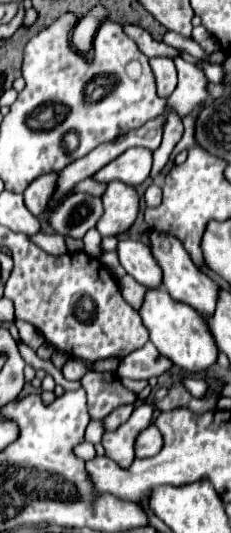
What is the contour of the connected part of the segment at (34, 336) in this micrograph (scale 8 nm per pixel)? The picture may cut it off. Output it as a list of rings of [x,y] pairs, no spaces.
[[[16,321],[16,327],[18,327],[18,331],[20,331],[20,339],[22,339],[30,349],[36,351],[36,349],[44,343],[42,333],[40,333],[36,327],[32,327],[30,323],[26,323],[26,321]]]

